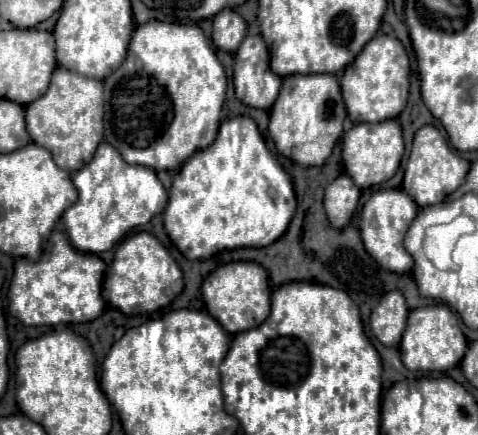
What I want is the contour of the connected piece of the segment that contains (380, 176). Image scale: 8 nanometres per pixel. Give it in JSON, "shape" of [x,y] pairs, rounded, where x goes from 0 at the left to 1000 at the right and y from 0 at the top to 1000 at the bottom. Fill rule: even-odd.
{"shape":[[[808,274],[787,287],[749,283],[732,301],[724,301],[715,320],[715,366],[724,398],[753,434],[770,434],[778,425],[812,416],[837,384],[841,356],[845,356],[845,324],[841,324],[837,283],[828,274]]]}

